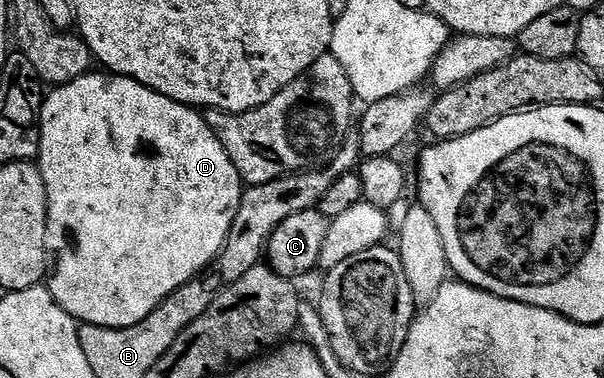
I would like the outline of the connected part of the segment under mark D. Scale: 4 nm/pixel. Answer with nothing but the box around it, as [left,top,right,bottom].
[37,71,245,329]

